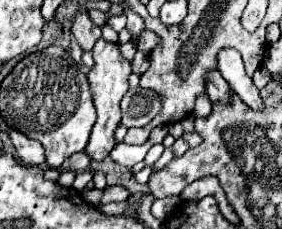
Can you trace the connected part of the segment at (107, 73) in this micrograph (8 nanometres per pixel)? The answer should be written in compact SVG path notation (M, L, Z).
M103 38L97 40L97 44L93 48L93 58L95 58L95 66L89 72L89 88L91 88L91 94L93 94L93 104L97 108L97 120L95 120L95 126L91 130L91 138L89 138L89 144L87 144L85 152L93 160L103 160L115 146L113 132L115 132L115 128L119 126L119 120L121 120L119 102L125 96L125 92L129 90L131 62L123 58L123 54L119 50L119 44L105 42Z

